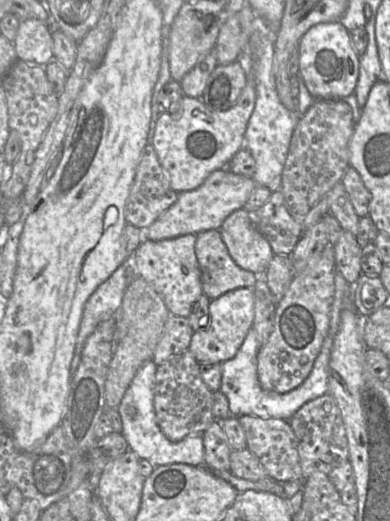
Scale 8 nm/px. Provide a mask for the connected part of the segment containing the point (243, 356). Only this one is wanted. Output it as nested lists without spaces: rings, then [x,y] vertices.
[[[337,268],[335,269],[334,281],[335,295],[331,307],[329,330],[310,374],[300,386],[287,393],[266,391],[261,387],[257,375],[259,342],[257,333],[253,328],[247,333],[236,355],[232,359],[221,363],[222,377],[219,391],[221,391],[228,400],[230,415],[235,417],[256,416],[262,419],[275,418],[289,421],[304,404],[328,393],[329,360],[334,338],[339,329],[340,314],[344,308],[354,307],[353,286],[344,279]]]

